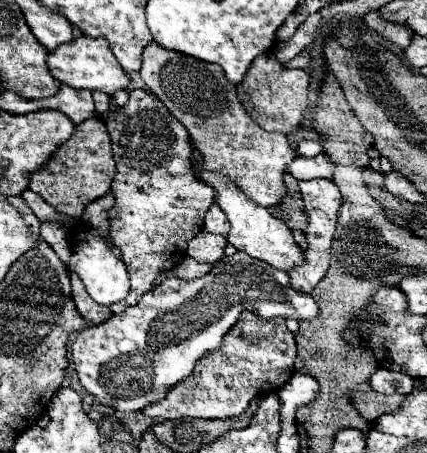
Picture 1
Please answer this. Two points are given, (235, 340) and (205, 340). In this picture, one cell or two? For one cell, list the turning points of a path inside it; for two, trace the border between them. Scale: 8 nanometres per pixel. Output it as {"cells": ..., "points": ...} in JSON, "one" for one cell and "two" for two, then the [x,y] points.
{"cells":"two","points":[[201,359],[204,354],[209,353],[210,350],[218,349],[222,345],[226,332],[231,330],[232,326],[238,321]]}

